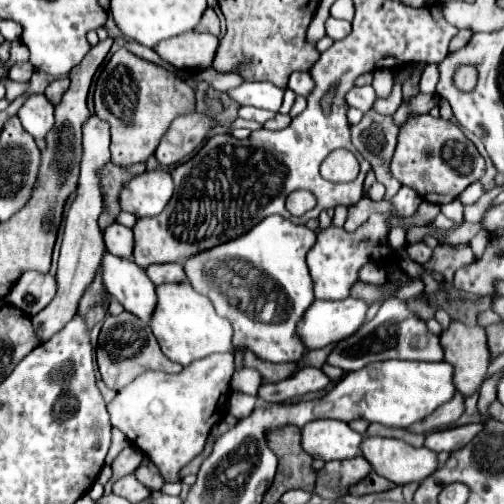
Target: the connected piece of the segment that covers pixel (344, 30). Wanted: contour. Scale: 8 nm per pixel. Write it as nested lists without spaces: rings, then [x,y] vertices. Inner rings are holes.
[[[328,16],[326,20],[326,36],[330,36],[332,40],[342,40],[350,34],[352,30],[352,24],[348,20],[338,20],[338,18],[332,18]]]

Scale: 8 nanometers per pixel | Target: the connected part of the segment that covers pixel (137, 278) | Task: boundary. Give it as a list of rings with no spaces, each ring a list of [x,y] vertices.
[[[104,254],[104,286],[106,290],[142,322],[150,322],[156,306],[156,286],[150,282],[146,270],[136,266],[132,260],[114,258]]]

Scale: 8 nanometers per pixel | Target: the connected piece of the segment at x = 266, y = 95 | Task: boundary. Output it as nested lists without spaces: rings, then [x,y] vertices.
[[[244,82],[238,88],[228,90],[228,96],[240,106],[254,106],[278,112],[282,106],[284,90],[278,86],[270,86],[270,82]]]

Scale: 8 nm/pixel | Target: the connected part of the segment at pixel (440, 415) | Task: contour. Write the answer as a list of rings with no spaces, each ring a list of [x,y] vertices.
[[[456,392],[456,396],[446,404],[440,406],[434,414],[426,416],[422,422],[414,422],[414,426],[406,428],[412,434],[422,434],[422,432],[432,432],[434,428],[442,426],[442,424],[450,424],[456,422],[460,418],[460,414],[464,412],[464,396],[460,392]]]

